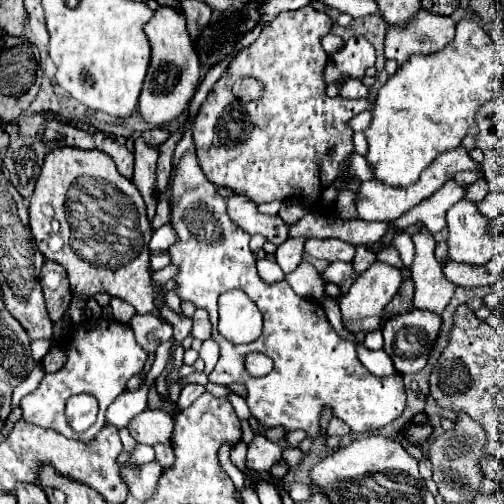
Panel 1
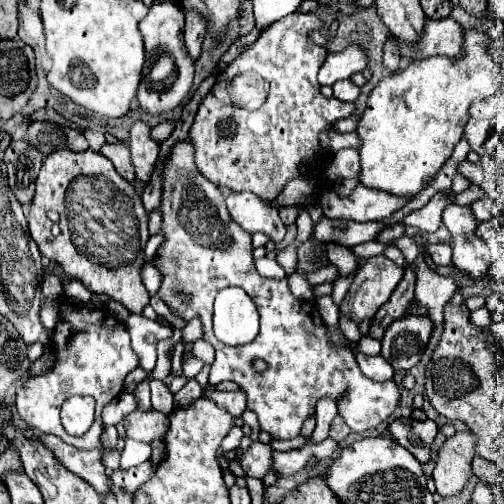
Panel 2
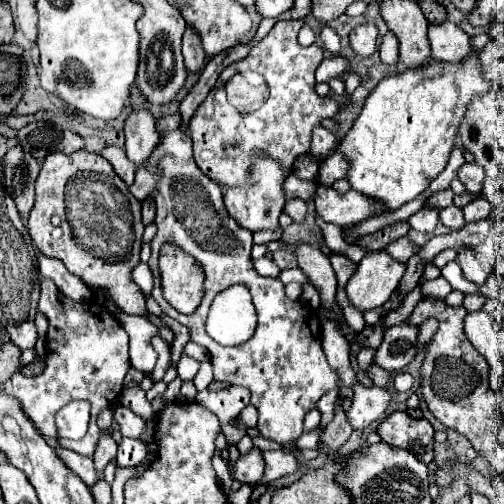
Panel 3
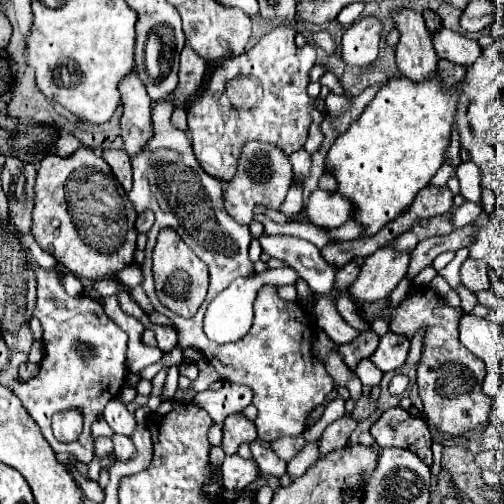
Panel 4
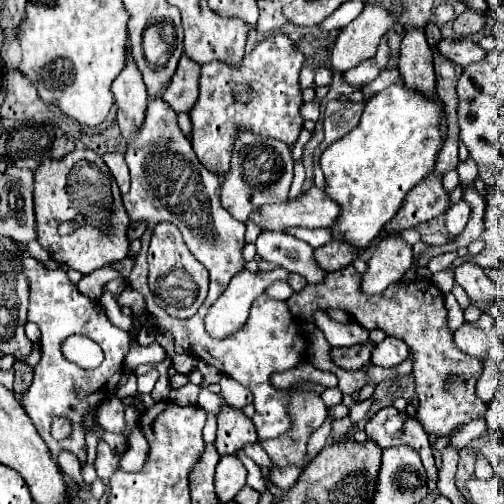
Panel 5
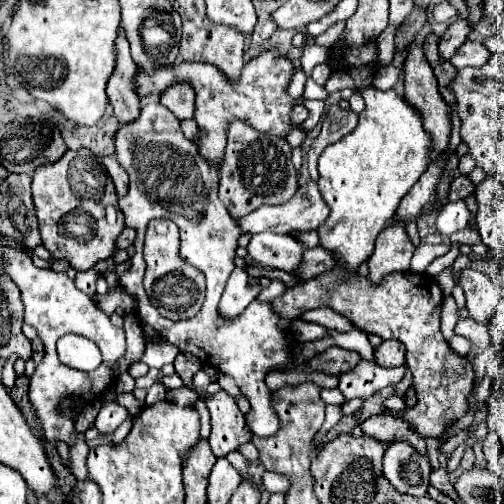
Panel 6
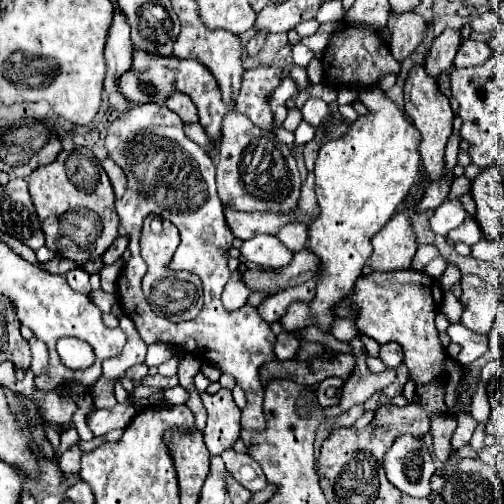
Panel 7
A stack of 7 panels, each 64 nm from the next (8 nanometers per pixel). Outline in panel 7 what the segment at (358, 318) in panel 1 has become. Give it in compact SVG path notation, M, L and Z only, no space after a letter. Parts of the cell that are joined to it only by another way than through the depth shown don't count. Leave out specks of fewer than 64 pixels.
M404 210L396 212L392 220L372 238L374 252L370 256L370 266L376 272L408 270L416 254L416 234L412 222Z

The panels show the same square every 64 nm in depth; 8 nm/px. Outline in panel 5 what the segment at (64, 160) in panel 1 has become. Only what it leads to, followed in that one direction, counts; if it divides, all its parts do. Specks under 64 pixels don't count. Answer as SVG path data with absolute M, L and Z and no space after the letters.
M74 150L60 160L44 160L34 170L34 210L38 242L56 262L88 274L128 254L128 216L104 160L92 150Z

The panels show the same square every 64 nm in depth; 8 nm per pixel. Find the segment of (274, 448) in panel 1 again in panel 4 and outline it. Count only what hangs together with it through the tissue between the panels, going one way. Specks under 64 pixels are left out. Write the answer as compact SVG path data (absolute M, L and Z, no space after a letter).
M238 454L226 456L220 474L222 474L222 488L242 492L250 482L254 482L258 466L254 460L242 460Z

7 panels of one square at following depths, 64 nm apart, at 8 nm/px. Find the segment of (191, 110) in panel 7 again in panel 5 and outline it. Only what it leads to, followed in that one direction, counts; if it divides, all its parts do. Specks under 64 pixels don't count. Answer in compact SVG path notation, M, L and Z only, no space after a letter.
M182 56L176 68L176 74L172 78L172 84L162 92L162 100L170 104L170 108L180 112L190 112L198 98L198 70L200 66L192 62L190 58Z

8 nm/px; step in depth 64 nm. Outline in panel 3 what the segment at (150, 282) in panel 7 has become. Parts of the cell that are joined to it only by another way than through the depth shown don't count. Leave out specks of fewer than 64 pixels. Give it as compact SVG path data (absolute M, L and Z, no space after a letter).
M164 244L160 248L160 262L158 262L160 278L162 278L162 296L180 312L180 314L192 314L204 298L204 270L200 264L196 264L194 256L188 256L182 248L176 248L174 244Z

